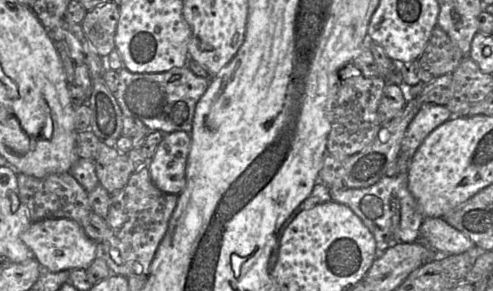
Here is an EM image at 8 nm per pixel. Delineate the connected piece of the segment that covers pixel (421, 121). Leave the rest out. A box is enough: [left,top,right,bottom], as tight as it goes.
[401,104,452,161]

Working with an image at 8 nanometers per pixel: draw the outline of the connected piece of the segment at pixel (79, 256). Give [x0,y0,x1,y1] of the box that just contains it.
[21,218,99,272]

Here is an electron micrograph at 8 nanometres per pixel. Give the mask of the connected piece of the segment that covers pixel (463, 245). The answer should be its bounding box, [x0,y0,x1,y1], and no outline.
[415,217,475,255]

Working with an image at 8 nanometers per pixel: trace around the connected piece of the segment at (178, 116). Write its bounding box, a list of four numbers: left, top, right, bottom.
[113,66,210,134]

